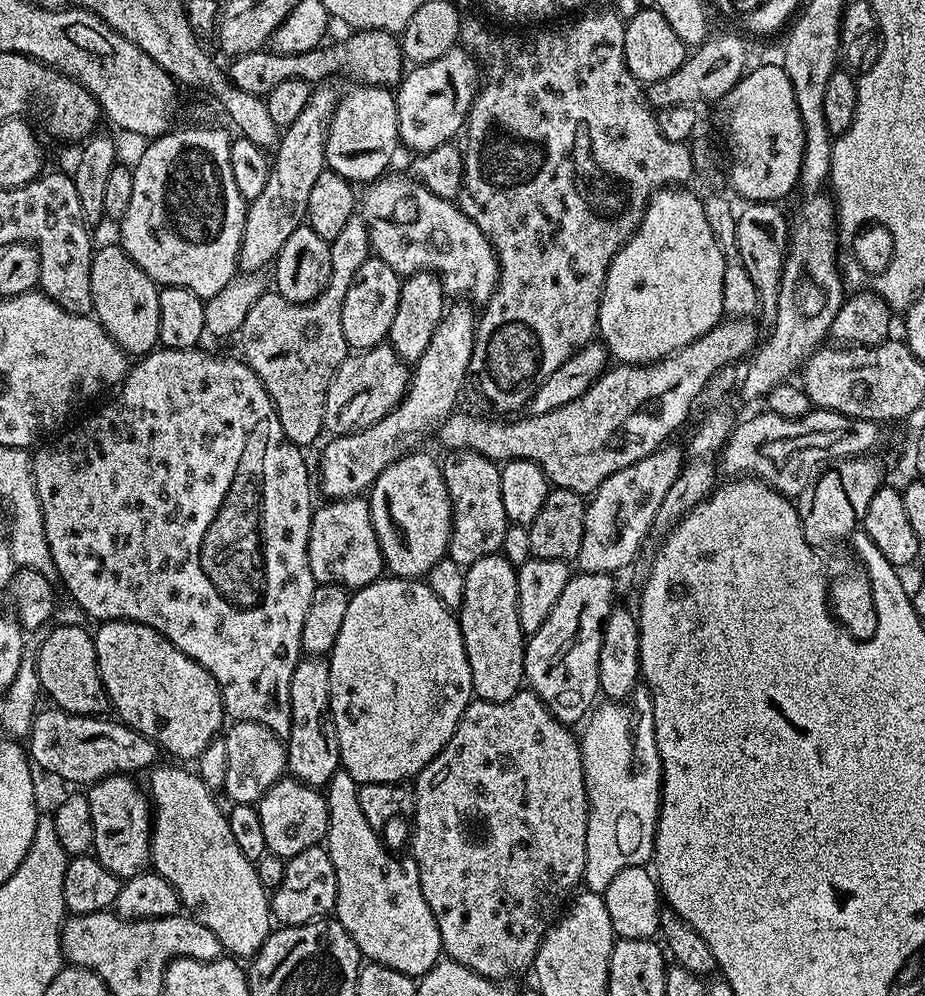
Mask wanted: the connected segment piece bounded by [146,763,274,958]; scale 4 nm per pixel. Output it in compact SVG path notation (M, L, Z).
M172 764L166 765L165 768L153 767L147 773L149 776L146 788L150 793L153 811L151 867L162 878L166 878L170 886L174 886L181 905L194 919L202 922L202 926L214 930L225 953L236 958L251 958L274 931L269 889L265 888L258 878L255 863L248 860L242 850L238 850L238 842L234 842L234 834L230 834L225 809L220 809L219 802L212 797L215 796L213 789L208 788L195 771L187 772L184 769L187 767Z

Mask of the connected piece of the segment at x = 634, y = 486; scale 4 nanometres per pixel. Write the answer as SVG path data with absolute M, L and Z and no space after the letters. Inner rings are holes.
M670 442L602 482L586 506L582 547L576 559L579 571L614 574L633 562L641 553L654 515L662 506L663 497L678 478L685 461L685 449Z

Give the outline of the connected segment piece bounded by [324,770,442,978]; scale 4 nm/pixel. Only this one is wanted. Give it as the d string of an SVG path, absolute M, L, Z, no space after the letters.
M341 770L333 774L324 792L328 803L326 847L336 871L334 919L354 938L354 946L365 961L419 978L441 959L438 922L426 906L418 866L410 858L399 860L384 849L381 833L362 815L359 789L356 780Z

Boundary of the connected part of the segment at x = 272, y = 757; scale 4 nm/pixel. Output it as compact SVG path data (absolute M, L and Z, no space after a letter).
M237 720L231 726L233 728L229 727L222 736L226 742L226 778L222 792L229 796L232 804L255 805L264 797L266 790L274 786L274 782L285 779L288 750L281 737L258 722Z

